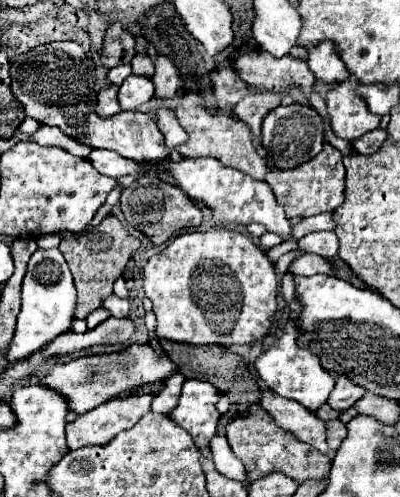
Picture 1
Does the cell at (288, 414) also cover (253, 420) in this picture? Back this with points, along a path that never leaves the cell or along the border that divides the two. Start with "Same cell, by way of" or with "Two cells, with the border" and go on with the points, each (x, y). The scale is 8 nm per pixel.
Two cells, with the border (258, 405), (265, 412), (269, 413), (269, 416), (275, 420), (277, 426), (288, 430), (301, 442), (316, 448), (321, 454), (329, 455)

